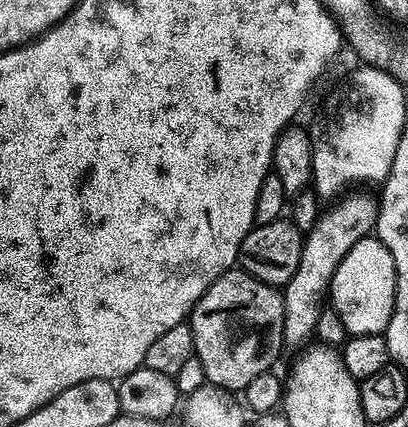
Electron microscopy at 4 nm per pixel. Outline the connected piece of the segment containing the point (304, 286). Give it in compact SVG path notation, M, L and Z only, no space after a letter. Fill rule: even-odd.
M342 199L335 207L321 212L314 224L305 232L300 253L300 265L296 273L287 281L284 288L286 316L282 326L285 342L305 344L314 326L318 323L318 314L322 311L322 299L327 298L330 282L348 249L356 241L367 238L375 230L378 222L378 203L370 199Z

